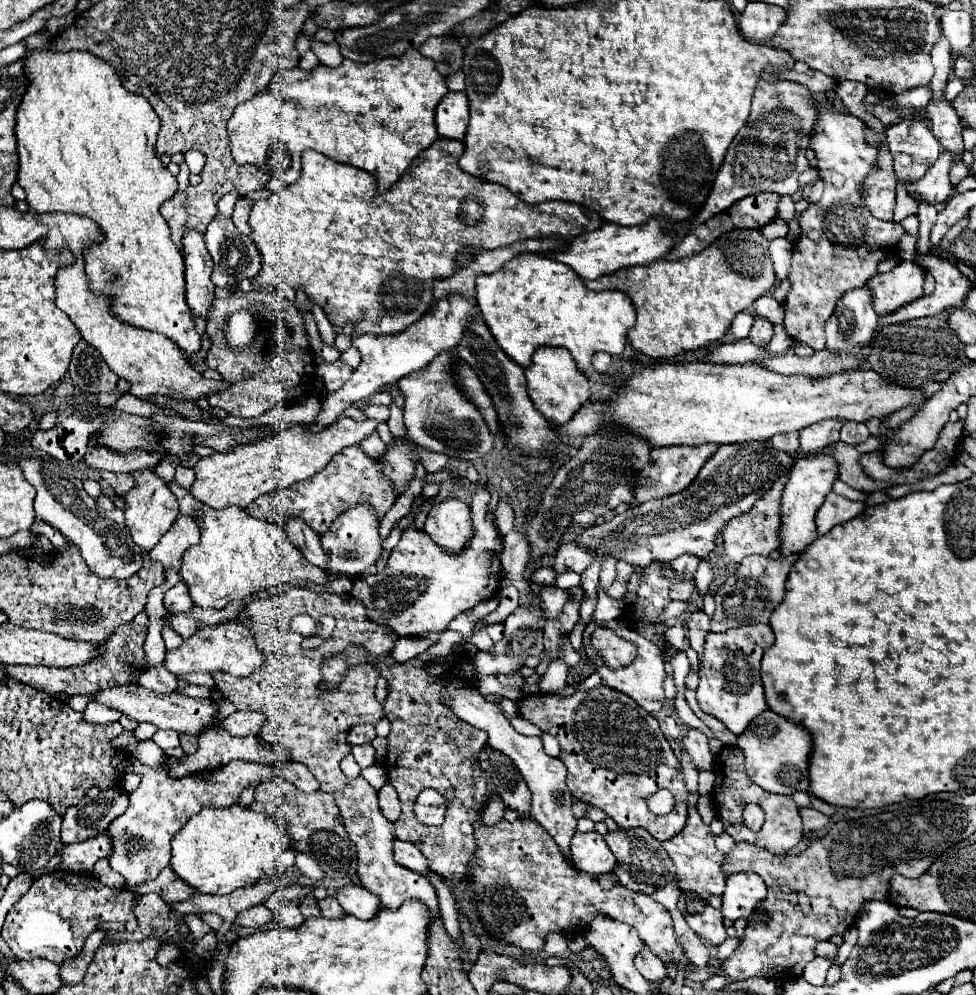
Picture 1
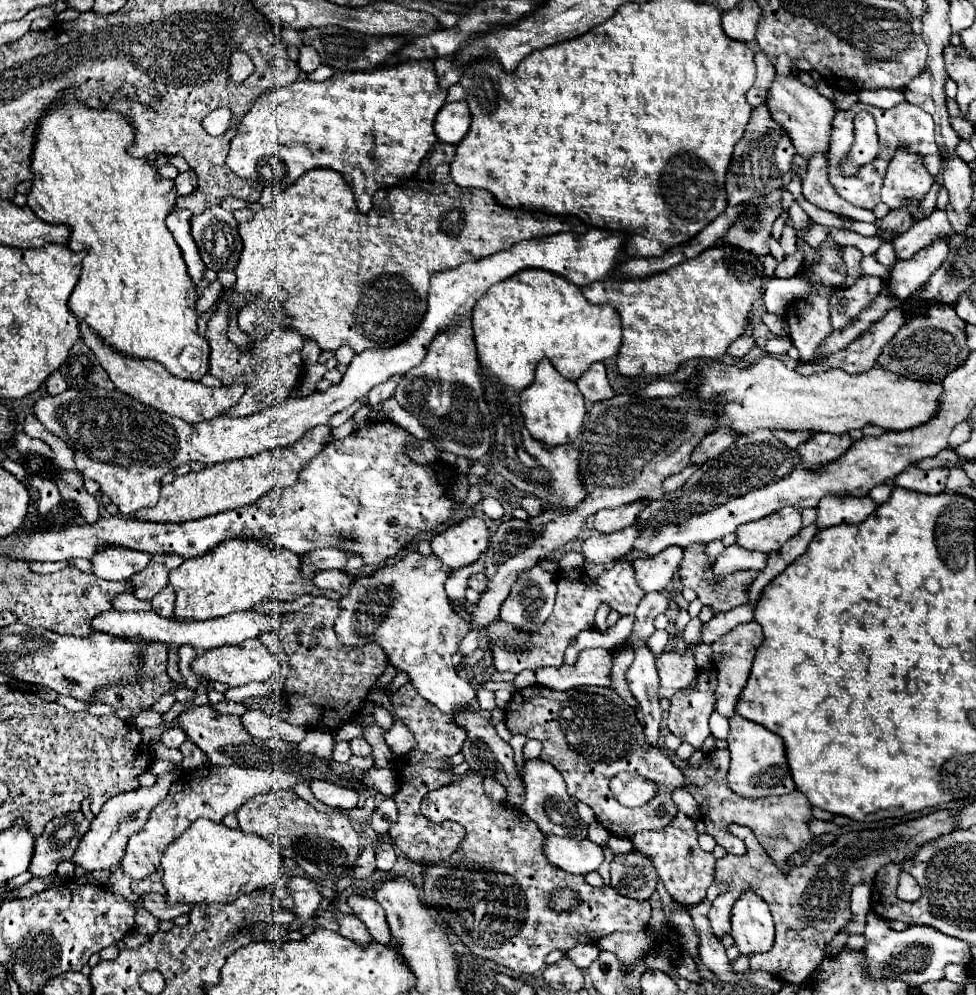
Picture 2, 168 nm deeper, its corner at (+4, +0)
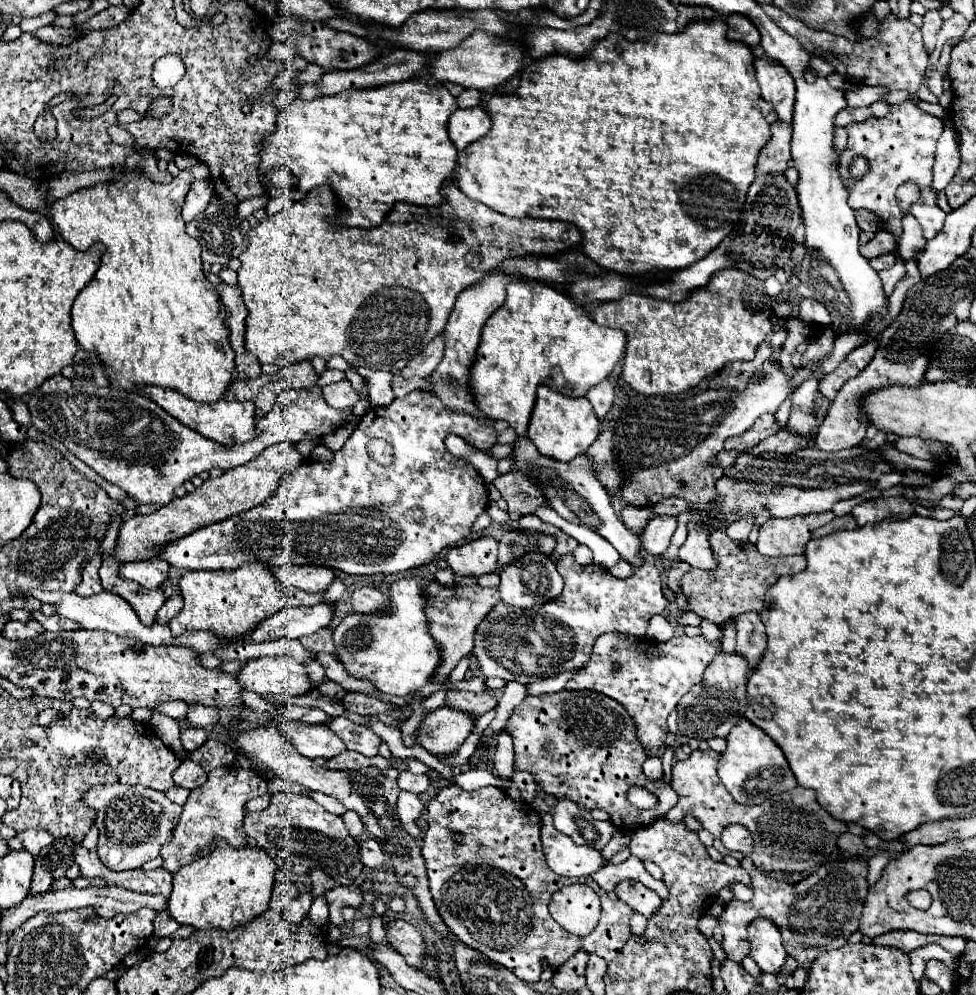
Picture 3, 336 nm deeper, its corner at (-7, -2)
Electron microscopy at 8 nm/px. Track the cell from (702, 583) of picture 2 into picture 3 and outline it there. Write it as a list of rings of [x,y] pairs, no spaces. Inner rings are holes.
[[[717,530],[709,537],[717,568],[713,571],[691,569],[683,575],[683,593],[689,599],[689,609],[701,615],[703,619],[721,625],[725,619],[755,611],[759,613],[763,607],[765,591],[783,575],[795,575],[805,569],[805,555],[793,557],[765,557],[759,555],[757,549],[748,542],[741,543],[730,539],[725,530]]]

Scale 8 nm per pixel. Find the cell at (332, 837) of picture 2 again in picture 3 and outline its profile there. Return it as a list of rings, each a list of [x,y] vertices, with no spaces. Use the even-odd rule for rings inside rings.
[[[277,793],[271,797],[271,805],[263,811],[245,815],[245,833],[251,835],[261,849],[273,857],[281,857],[289,863],[303,865],[307,869],[317,867],[337,885],[353,885],[363,873],[359,859],[359,843],[349,835],[343,819],[325,811],[317,801],[307,795]]]

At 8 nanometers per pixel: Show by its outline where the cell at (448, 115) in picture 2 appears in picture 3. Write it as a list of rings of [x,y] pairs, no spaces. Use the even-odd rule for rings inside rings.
[[[483,107],[457,109],[449,119],[449,137],[453,145],[461,151],[469,143],[481,139],[491,129],[491,119]]]

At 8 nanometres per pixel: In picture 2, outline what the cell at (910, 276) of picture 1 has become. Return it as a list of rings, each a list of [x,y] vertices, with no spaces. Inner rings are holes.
[[[942,237],[934,239],[928,247],[920,249],[912,259],[896,263],[888,289],[892,291],[894,297],[908,299],[944,263],[946,255],[948,255],[948,241]]]

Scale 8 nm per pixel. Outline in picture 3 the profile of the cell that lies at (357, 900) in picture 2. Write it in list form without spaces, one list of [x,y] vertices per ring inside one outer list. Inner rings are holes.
[[[395,917],[389,921],[387,941],[405,957],[409,965],[417,969],[421,967],[421,959],[427,955],[427,945],[423,943],[423,937],[417,927],[413,927],[401,917]]]

